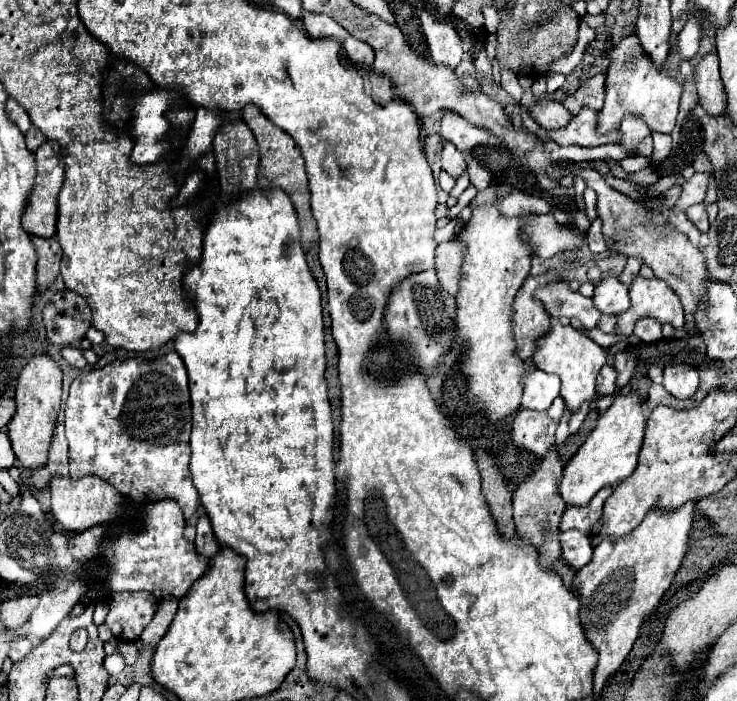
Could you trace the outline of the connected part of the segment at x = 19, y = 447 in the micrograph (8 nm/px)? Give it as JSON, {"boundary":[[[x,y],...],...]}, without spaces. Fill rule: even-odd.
{"boundary":[[[36,355],[22,369],[16,385],[16,417],[8,425],[8,437],[20,465],[40,469],[48,463],[48,449],[56,427],[56,415],[62,399],[62,371],[48,355]]]}

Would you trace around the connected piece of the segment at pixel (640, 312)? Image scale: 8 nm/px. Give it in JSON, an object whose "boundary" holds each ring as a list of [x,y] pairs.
{"boundary":[[[634,277],[630,287],[630,309],[618,313],[616,335],[632,335],[636,319],[648,315],[660,323],[672,323],[676,329],[684,327],[684,307],[680,297],[658,277]]]}

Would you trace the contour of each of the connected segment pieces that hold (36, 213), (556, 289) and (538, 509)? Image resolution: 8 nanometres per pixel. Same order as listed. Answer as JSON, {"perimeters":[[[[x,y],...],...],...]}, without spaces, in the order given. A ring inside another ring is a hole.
{"perimeters":[[[[46,141],[38,147],[36,151],[36,165],[38,165],[38,175],[34,183],[34,191],[30,195],[30,203],[26,207],[26,213],[22,217],[22,225],[30,235],[36,237],[54,237],[56,235],[56,217],[58,217],[58,193],[64,185],[64,161],[62,161],[62,151],[56,141]]],[[[566,279],[548,283],[534,295],[552,317],[576,317],[584,329],[594,329],[598,325],[600,311],[594,307],[592,299],[584,297],[580,291],[570,289]]],[[[552,449],[546,453],[546,457],[540,461],[538,469],[518,485],[514,493],[514,523],[516,533],[520,539],[526,539],[536,551],[538,561],[544,571],[554,571],[556,561],[562,561],[562,547],[560,547],[560,517],[566,509],[564,499],[558,491],[558,481],[562,477],[562,463],[558,459],[558,453]]]]}

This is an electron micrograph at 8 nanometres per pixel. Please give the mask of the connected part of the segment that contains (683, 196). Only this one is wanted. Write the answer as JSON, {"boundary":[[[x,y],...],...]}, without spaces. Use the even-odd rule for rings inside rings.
{"boundary":[[[696,173],[690,181],[686,181],[686,183],[682,185],[682,193],[680,193],[680,197],[678,197],[674,209],[686,211],[690,205],[702,203],[702,201],[704,201],[704,195],[706,195],[708,179],[710,179],[708,173]]]}

